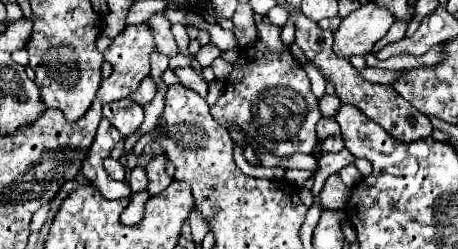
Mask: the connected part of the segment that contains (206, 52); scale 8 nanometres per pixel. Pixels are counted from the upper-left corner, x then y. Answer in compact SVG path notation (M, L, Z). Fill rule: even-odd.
M207 44L207 46L203 46L203 48L199 50L199 54L197 54L195 58L197 58L197 62L199 62L203 68L205 68L205 66L211 66L213 60L219 58L219 48L215 48L213 44Z

